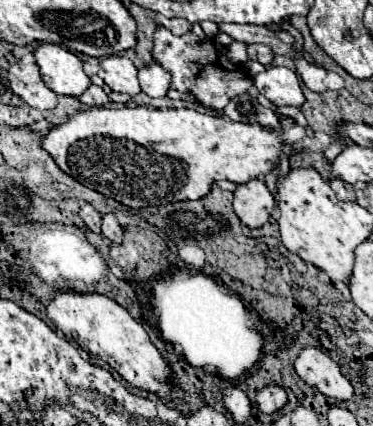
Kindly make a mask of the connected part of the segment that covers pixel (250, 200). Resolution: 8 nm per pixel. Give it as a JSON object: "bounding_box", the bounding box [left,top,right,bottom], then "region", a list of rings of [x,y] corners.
{"bounding_box":[233,180,275,228],"region":[[[249,180],[247,184],[241,184],[235,190],[235,200],[233,200],[233,210],[239,216],[243,226],[261,228],[271,212],[275,208],[275,200],[267,186],[261,180]]]}

